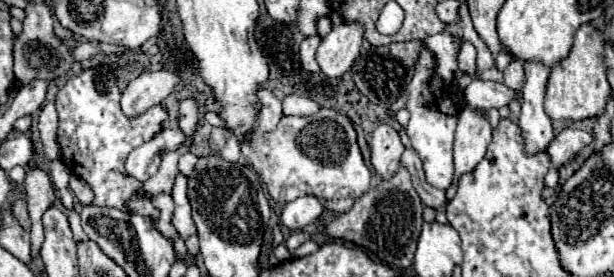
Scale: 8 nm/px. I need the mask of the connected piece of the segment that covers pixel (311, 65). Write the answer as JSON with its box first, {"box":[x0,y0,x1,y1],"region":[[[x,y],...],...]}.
{"box":[300,35,320,73],"region":[[[314,35],[314,37],[306,37],[302,43],[300,43],[300,61],[302,61],[302,67],[308,71],[308,73],[318,73],[318,63],[314,59],[314,53],[316,53],[316,47],[320,45],[320,35]]]}

